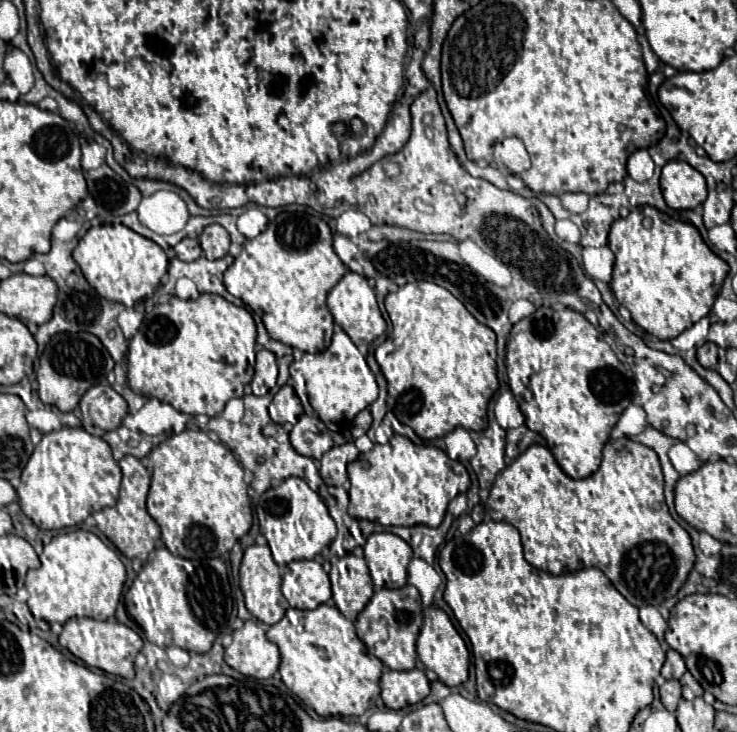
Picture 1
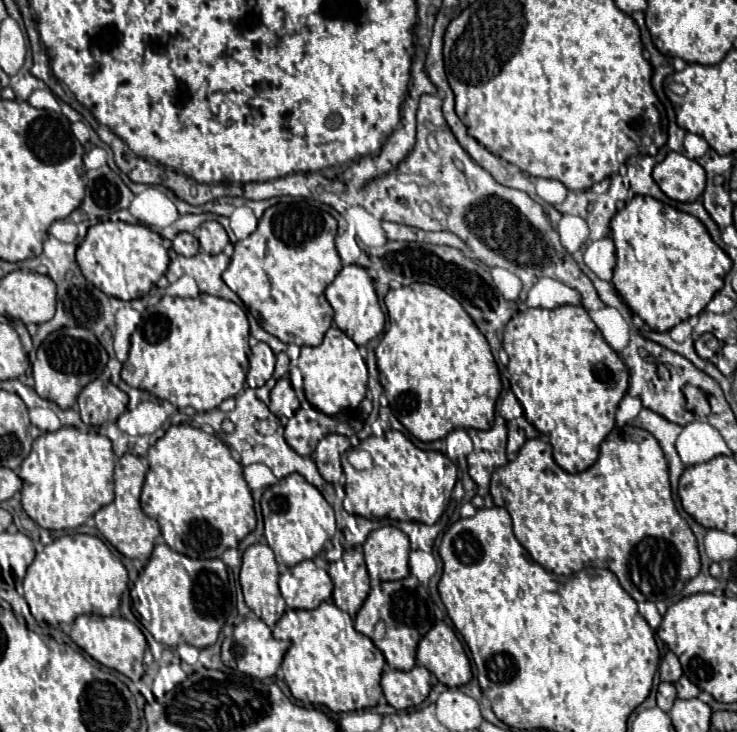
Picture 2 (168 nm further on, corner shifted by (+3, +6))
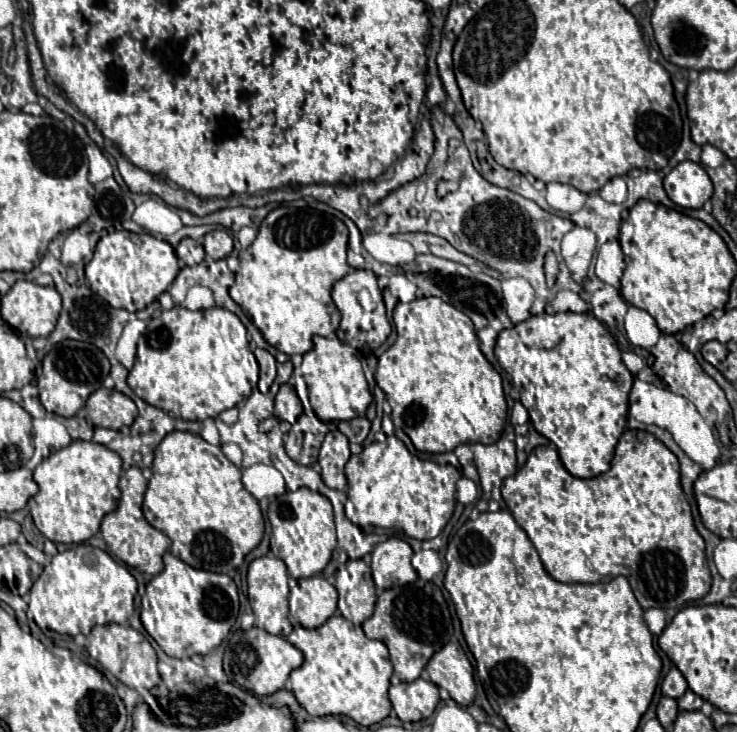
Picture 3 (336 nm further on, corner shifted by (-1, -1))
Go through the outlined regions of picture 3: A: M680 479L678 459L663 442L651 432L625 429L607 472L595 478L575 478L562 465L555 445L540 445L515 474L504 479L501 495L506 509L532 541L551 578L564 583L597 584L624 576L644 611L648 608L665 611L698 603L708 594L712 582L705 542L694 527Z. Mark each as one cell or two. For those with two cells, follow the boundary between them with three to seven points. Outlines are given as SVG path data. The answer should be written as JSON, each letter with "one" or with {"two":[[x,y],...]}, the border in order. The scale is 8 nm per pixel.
{"A":"one"}

